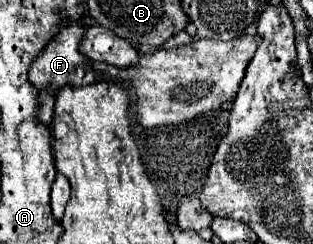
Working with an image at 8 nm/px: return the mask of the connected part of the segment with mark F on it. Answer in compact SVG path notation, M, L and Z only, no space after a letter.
M65 22L59 36L55 36L55 40L51 40L35 58L35 64L29 70L29 82L37 88L37 90L49 90L53 96L57 96L57 92L63 86L71 86L71 88L79 88L79 86L89 86L95 82L95 74L87 64L87 58L79 52L79 40L83 36L83 28L79 28L79 22Z

